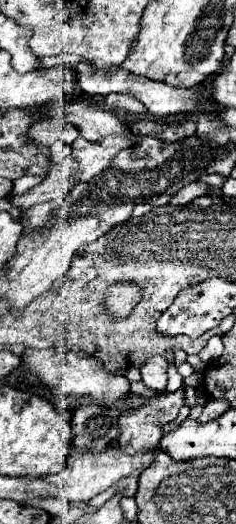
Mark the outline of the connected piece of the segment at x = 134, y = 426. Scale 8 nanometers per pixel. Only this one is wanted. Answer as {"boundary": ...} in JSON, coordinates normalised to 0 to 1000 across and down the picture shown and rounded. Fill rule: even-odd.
{"boundary":[[[822,710],[809,718],[780,721],[775,737],[758,746],[699,748],[648,761],[631,761],[606,777],[572,781],[572,784],[538,784],[504,796],[504,849],[538,868],[572,868],[572,865],[614,865],[614,861],[657,861],[674,853],[682,830],[691,830],[691,811],[733,803],[758,788],[758,781],[780,773],[780,737],[805,735],[847,739],[860,731],[860,716],[847,710]]]}

